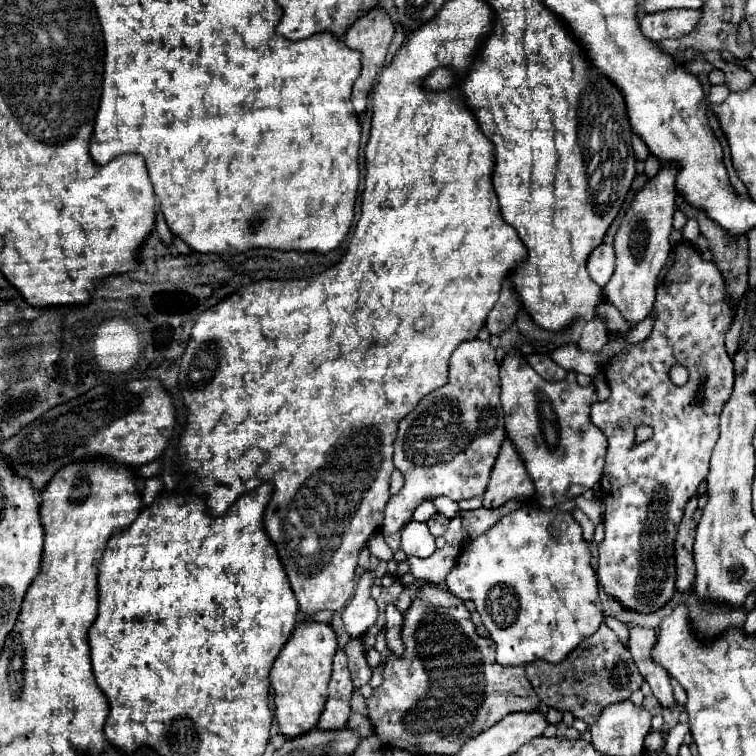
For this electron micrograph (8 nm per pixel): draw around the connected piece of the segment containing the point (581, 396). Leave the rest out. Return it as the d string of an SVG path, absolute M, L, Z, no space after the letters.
M512 349L504 355L500 363L500 401L506 419L506 435L514 441L516 449L520 451L526 463L526 469L536 485L536 501L540 505L554 507L576 495L582 495L600 481L606 455L606 437L604 433L600 433L600 429L592 425L588 417L590 405L594 401L592 385L580 387L574 379L564 379L560 383L546 381L530 367L528 359L518 349Z

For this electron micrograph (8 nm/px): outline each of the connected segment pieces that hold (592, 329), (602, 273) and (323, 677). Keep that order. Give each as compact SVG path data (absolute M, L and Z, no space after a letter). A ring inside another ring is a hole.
M594 317L592 321L586 323L582 337L578 341L578 349L580 351L590 351L590 353L598 353L604 349L604 345L608 343L608 333L606 327L602 323L600 317Z
M608 243L598 245L598 247L590 253L586 267L588 267L590 279L592 279L598 287L604 287L604 285L610 281L612 273L614 273L614 247L608 245Z
M302 615L290 639L276 657L270 669L270 687L274 689L278 731L286 737L298 737L316 727L318 717L326 705L328 681L332 673L332 659L338 647L336 633L330 623L320 623L314 615Z

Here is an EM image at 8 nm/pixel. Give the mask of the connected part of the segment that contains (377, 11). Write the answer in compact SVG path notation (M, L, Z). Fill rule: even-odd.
M376 5L374 9L370 9L368 13L364 13L362 17L358 17L346 31L344 35L344 43L350 47L350 49L358 49L362 53L362 73L360 77L356 79L354 83L354 91L352 91L352 103L354 103L354 109L356 113L362 113L368 105L368 97L370 97L370 91L372 91L372 85L380 73L380 69L384 67L384 57L386 57L386 51L390 47L394 39L394 21L392 17L388 15L386 9L382 9L380 5Z

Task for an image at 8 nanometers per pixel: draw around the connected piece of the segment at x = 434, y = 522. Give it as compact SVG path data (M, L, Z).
M436 513L432 519L428 519L428 529L430 529L430 533L434 535L434 537L440 537L440 535L444 535L444 531L446 531L446 527L448 527L448 519L444 517L444 515L440 515L440 513Z

